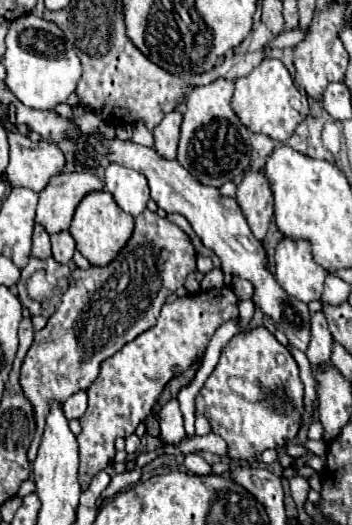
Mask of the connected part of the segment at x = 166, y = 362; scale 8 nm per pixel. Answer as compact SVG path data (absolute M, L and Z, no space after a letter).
M222 286L220 290L198 292L164 304L156 326L136 336L100 364L100 374L88 388L88 410L80 418L82 434L76 438L80 446L78 480L82 490L86 490L90 480L112 462L116 452L114 440L118 436L130 436L152 412L164 386L202 360L212 334L228 320L238 320L238 302L232 288Z

